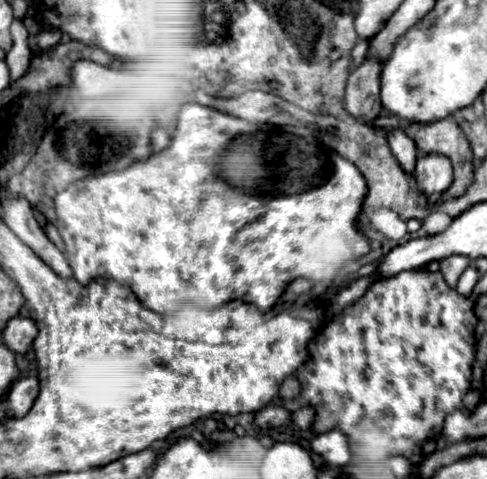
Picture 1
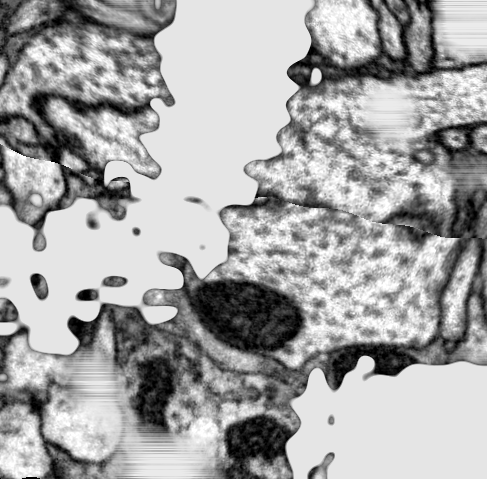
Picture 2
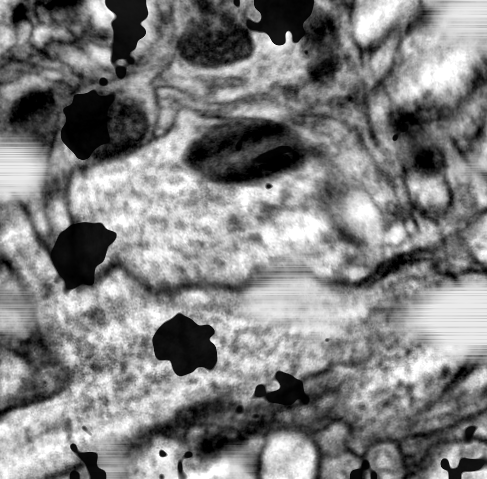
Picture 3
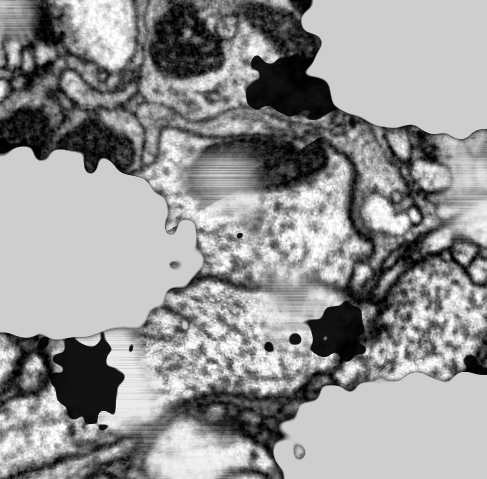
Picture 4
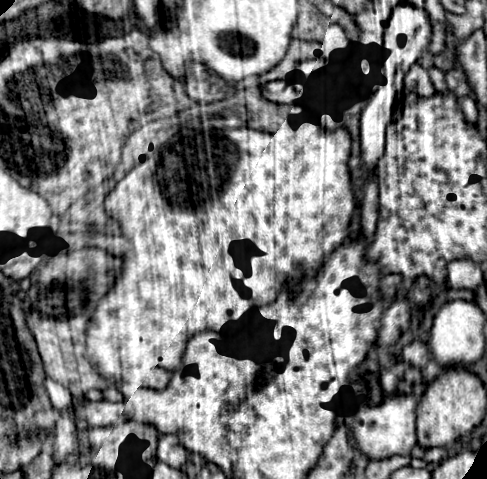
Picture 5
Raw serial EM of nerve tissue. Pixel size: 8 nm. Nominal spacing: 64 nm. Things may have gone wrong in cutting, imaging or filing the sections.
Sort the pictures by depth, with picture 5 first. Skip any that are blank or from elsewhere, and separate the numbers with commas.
5, 1, 4, 3, 2

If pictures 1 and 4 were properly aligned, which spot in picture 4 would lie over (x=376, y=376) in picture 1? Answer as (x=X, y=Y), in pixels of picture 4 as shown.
(x=391, y=365)

